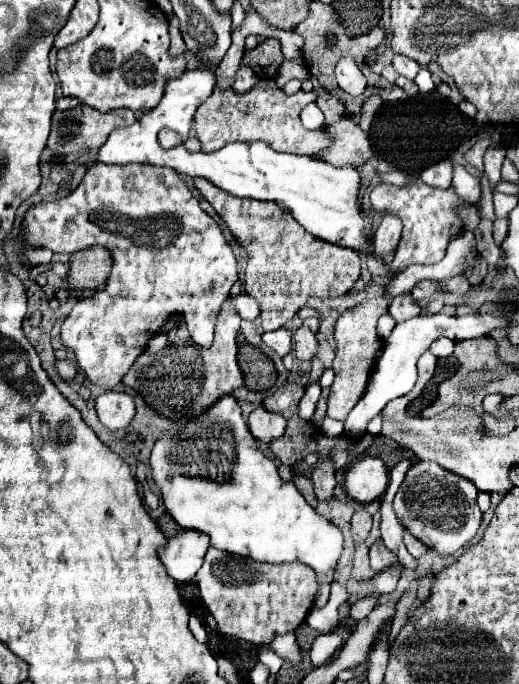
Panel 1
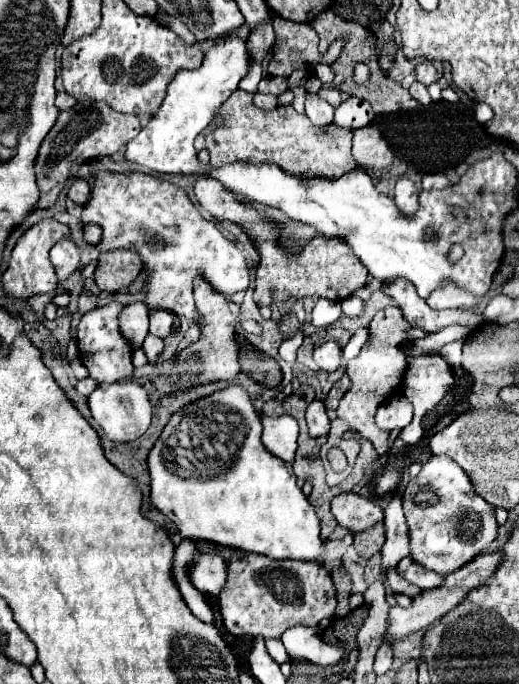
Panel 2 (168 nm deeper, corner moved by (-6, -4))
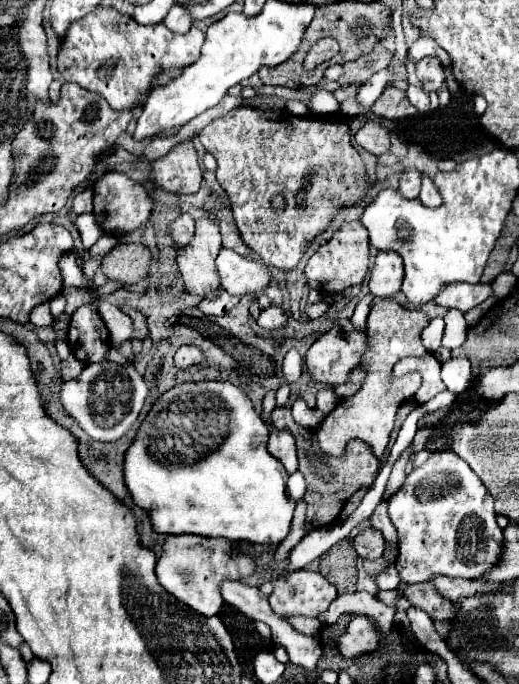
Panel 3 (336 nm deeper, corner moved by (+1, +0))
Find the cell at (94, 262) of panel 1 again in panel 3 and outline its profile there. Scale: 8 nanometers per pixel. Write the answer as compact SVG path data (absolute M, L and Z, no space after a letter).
M118 243L104 259L102 271L108 279L132 285L148 275L152 253L142 243Z

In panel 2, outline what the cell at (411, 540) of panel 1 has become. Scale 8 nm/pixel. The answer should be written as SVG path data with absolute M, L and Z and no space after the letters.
M395 495L389 507L385 509L385 531L387 531L387 539L381 549L383 571L387 567L395 567L405 555L409 555L409 531L399 495Z

